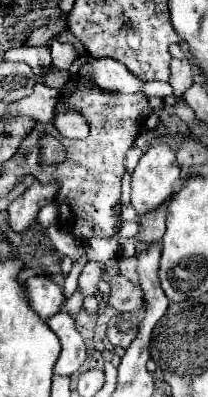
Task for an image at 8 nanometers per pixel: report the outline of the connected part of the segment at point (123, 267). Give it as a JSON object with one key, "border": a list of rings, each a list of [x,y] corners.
{"border":[[[132,257],[132,259],[122,259],[122,261],[120,261],[120,273],[122,273],[124,277],[128,277],[130,281],[138,283],[138,275],[136,275],[136,257]]]}

